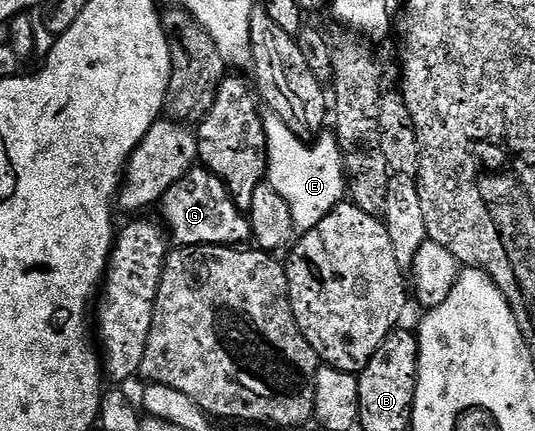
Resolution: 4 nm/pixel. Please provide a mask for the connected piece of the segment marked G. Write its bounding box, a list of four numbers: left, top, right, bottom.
[160,169,251,247]

